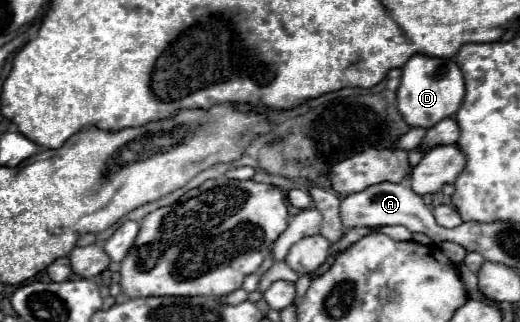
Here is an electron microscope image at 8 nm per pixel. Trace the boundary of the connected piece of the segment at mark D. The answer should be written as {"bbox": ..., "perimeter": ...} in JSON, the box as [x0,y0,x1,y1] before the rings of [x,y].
{"bbox":[397,55,465,129],"perimeter":[[[413,55],[401,75],[401,85],[397,89],[397,109],[403,115],[405,123],[411,127],[429,129],[445,117],[457,113],[465,97],[465,83],[461,69],[451,59],[435,59],[427,55]]]}

